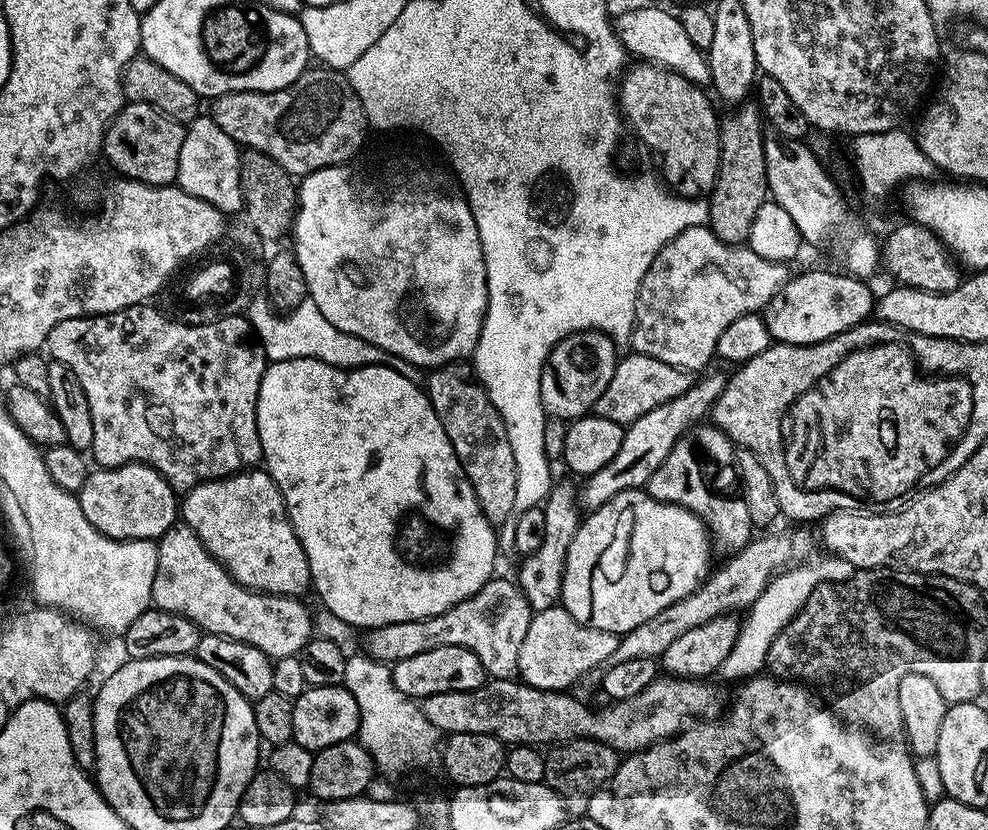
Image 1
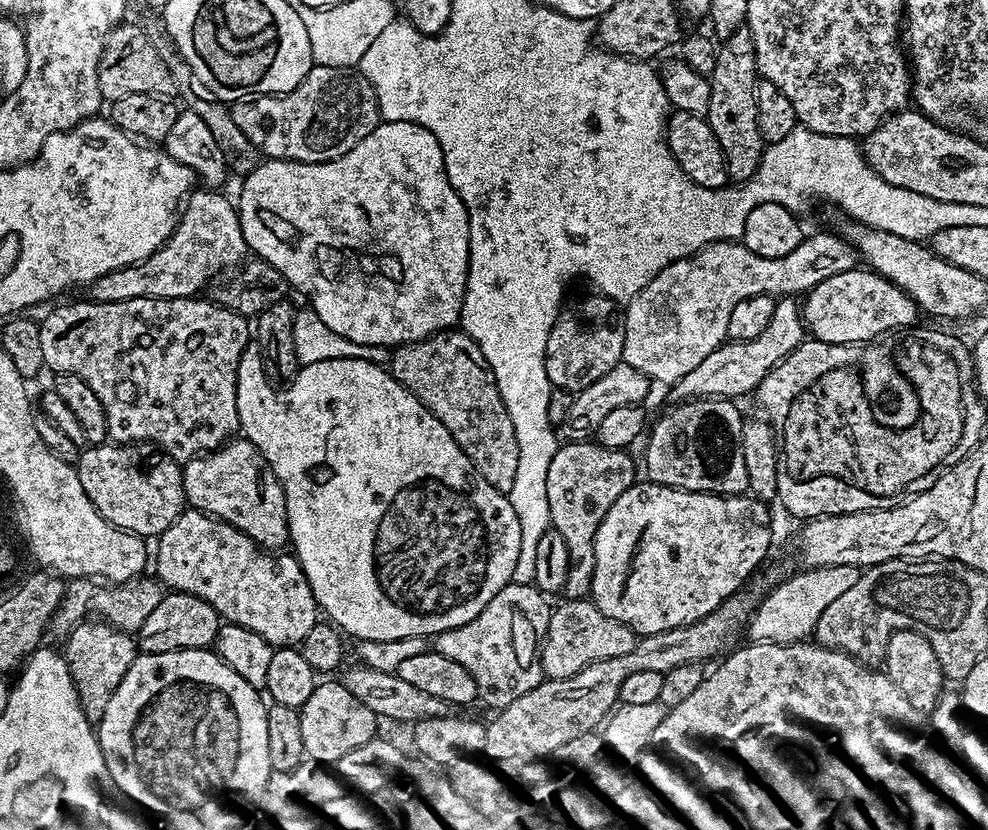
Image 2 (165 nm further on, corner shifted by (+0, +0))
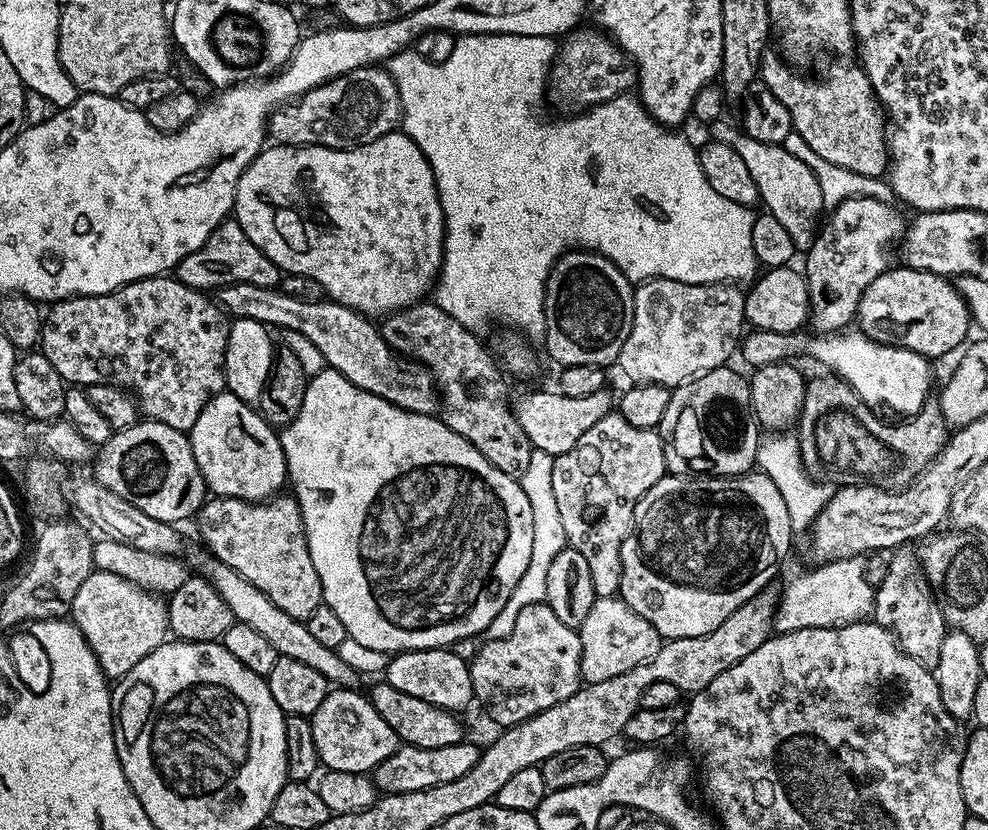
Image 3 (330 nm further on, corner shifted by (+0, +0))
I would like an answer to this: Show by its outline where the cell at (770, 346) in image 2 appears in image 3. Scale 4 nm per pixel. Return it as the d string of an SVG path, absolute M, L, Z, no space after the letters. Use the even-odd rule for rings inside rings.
M855 196L831 209L828 221L815 233L815 240L803 257L804 281L808 283L810 324L817 333L831 334L853 323L856 307L870 282L890 267L888 248L906 231L906 220L886 200Z

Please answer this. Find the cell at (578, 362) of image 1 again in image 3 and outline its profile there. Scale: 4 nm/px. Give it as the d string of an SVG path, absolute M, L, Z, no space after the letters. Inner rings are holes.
M573 250L559 256L544 287L542 343L549 358L566 368L615 365L630 334L635 297L633 281L627 280L601 252Z

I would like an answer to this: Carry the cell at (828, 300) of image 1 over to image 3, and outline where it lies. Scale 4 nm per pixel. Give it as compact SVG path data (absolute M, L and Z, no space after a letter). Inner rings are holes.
M889 267L866 286L854 319L859 331L879 344L893 344L929 358L959 349L969 339L970 317L966 302L956 293L955 283L932 272L899 267Z

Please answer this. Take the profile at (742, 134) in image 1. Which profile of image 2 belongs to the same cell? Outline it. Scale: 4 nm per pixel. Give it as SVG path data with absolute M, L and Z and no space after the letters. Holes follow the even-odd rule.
M748 27L734 30L716 49L716 61L710 81L710 106L707 122L722 146L728 179L732 182L747 182L758 170L760 159L766 147L758 130L758 106L756 105L756 55L754 38Z

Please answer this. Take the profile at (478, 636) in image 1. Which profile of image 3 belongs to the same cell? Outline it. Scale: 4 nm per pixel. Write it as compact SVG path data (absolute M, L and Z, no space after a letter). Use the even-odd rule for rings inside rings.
M548 604L526 606L506 638L484 640L481 645L468 665L472 694L501 729L513 728L558 702L566 702L582 686L580 633L561 622Z

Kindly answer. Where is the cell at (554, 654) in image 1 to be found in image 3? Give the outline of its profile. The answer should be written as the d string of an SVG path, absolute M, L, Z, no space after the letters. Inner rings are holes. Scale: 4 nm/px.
M616 596L597 598L578 631L582 644L580 674L590 684L606 682L606 678L618 678L618 674L626 674L626 670L634 670L634 666L653 660L662 643L658 630L654 630L642 614L634 614L634 610Z

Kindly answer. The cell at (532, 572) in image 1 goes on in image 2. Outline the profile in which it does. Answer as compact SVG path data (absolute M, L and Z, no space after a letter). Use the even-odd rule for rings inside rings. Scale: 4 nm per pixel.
M564 442L557 447L554 462L550 462L550 471L546 473L546 502L550 502L551 527L562 534L566 542L566 554L570 554L570 568L566 570L566 582L562 593L564 600L582 600L591 593L594 582L594 538L602 518L618 502L620 495L637 483L638 464L628 457L622 448L607 448L595 442Z

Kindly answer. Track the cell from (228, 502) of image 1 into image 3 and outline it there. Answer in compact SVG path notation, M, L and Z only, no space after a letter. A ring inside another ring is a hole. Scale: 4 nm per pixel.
M225 390L218 393L217 396L212 397L212 401L202 410L202 414L198 414L198 422L194 422L192 431L188 433L188 440L192 443L194 462L198 462L198 470L204 479L204 487L212 496L229 496L230 498L238 498L239 500L247 500L249 502L263 502L277 495L283 489L280 487L285 487L288 479L288 467L286 466L286 458L280 445L277 429L273 428L271 424L268 424L253 405L242 402L230 391Z

